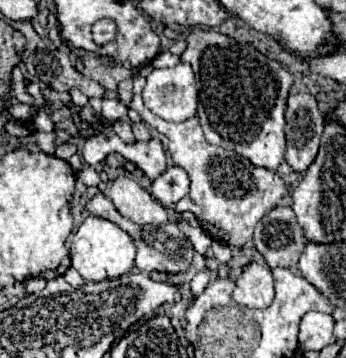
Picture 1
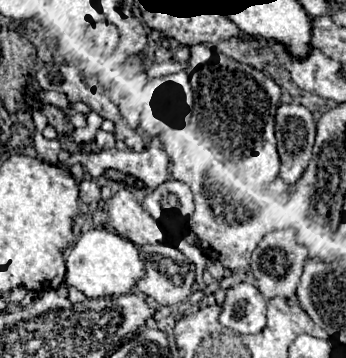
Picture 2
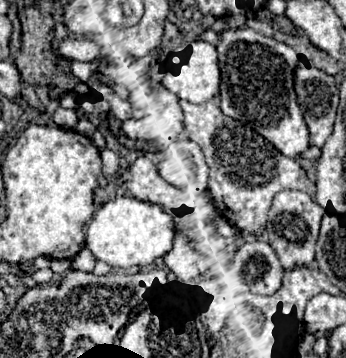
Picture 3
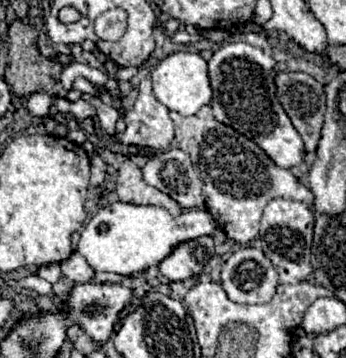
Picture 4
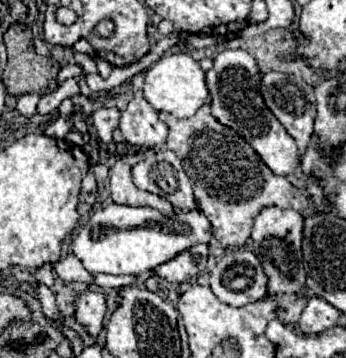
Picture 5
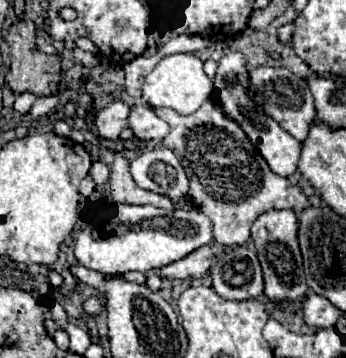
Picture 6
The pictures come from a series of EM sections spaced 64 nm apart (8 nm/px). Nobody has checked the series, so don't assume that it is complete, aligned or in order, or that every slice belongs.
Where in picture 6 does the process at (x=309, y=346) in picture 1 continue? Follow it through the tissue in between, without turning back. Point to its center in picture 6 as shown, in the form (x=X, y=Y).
(x=320, y=313)

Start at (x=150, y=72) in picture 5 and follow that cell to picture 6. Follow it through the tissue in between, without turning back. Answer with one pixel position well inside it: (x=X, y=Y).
(x=179, y=82)

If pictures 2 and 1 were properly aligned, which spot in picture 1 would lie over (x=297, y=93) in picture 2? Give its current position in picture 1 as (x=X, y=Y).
(x=302, y=75)

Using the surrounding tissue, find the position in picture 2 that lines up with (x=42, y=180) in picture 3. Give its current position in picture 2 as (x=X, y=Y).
(x=23, y=207)

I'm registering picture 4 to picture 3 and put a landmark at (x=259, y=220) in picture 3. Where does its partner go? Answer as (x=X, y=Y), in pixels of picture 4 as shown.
(x=253, y=230)

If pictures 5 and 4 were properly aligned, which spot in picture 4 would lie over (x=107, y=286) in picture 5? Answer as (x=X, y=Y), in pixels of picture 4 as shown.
(x=116, y=282)

